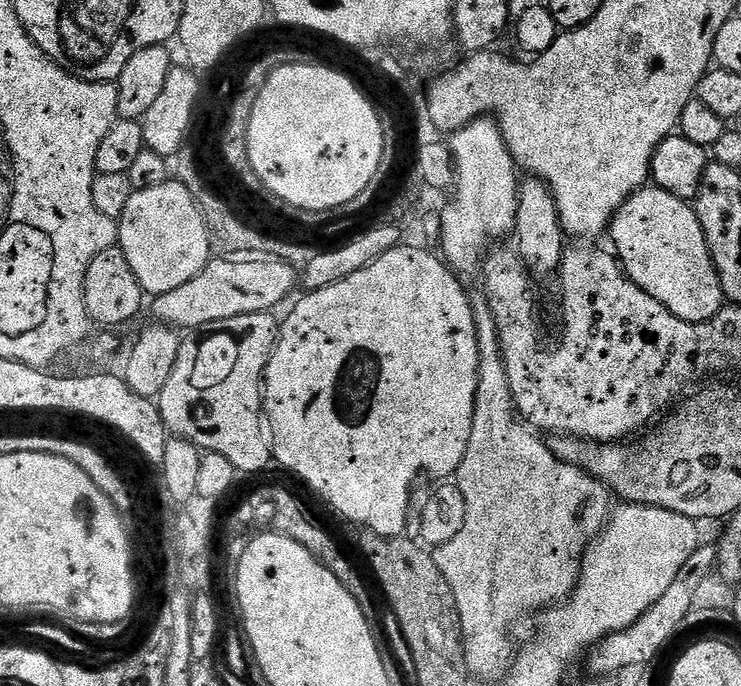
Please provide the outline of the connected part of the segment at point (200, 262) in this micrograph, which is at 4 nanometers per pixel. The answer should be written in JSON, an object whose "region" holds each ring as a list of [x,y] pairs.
{"region":[[[175,178],[151,190],[133,191],[118,221],[118,246],[126,254],[134,278],[138,278],[145,293],[152,298],[186,286],[213,255],[196,200]]]}

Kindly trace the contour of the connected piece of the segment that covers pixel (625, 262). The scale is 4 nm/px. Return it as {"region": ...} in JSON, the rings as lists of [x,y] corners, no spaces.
{"region":[[[655,186],[642,187],[612,215],[611,236],[611,247],[624,273],[650,298],[662,302],[674,318],[701,324],[714,319],[725,307],[724,291],[706,246],[706,234],[702,234],[702,222],[698,222],[696,209],[689,201],[674,198],[674,194]]]}

